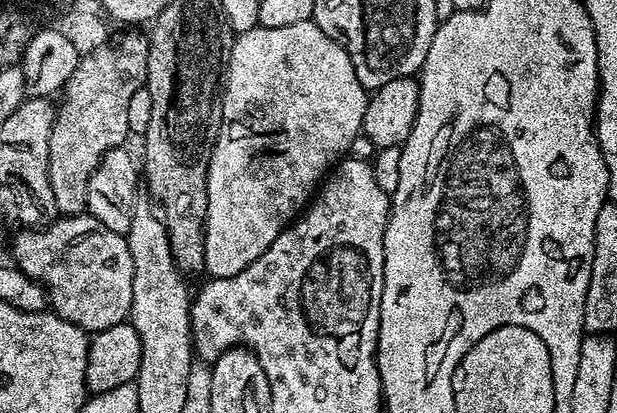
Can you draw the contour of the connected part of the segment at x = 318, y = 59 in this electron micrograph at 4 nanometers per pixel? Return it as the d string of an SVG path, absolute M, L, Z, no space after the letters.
M312 19L303 23L291 23L291 27L263 27L236 34L233 46L227 51L227 72L223 77L223 96L221 103L221 129L217 133L217 142L213 144L213 154L209 160L207 171L207 215L205 216L205 238L203 239L204 272L210 278L230 277L239 275L275 239L287 223L292 222L308 206L311 198L316 194L323 178L350 152L352 141L359 136L365 124L365 108L369 102L370 94L361 86L355 75L355 67L351 63L349 53L344 44L336 36L330 35L326 30L319 28Z

